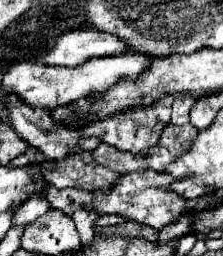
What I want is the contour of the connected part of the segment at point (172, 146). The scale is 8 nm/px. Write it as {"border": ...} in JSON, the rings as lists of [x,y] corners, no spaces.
{"border":[[[171,124],[161,134],[159,144],[165,146],[177,158],[177,156],[185,154],[191,148],[191,144],[197,138],[197,134],[199,134],[199,130],[195,126],[191,126],[191,124],[189,126],[175,126],[175,124]]]}

